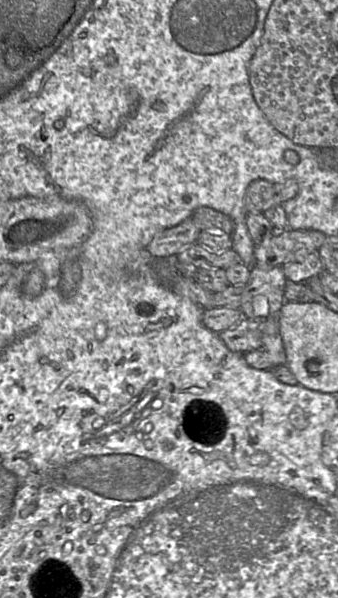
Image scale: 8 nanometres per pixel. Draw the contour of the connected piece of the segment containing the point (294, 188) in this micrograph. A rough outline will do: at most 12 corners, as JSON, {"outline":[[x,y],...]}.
{"outline":[[258,179],[248,186],[247,213],[263,213],[295,198],[294,179]]}

